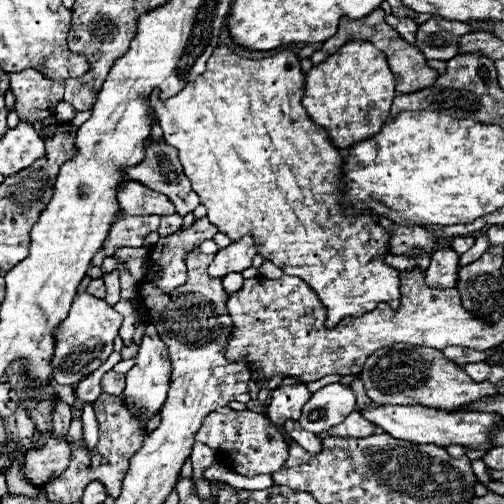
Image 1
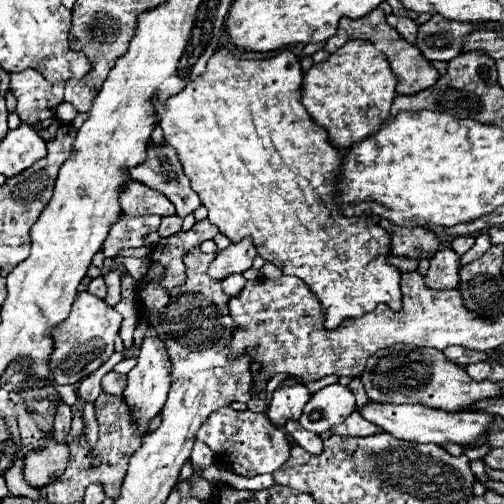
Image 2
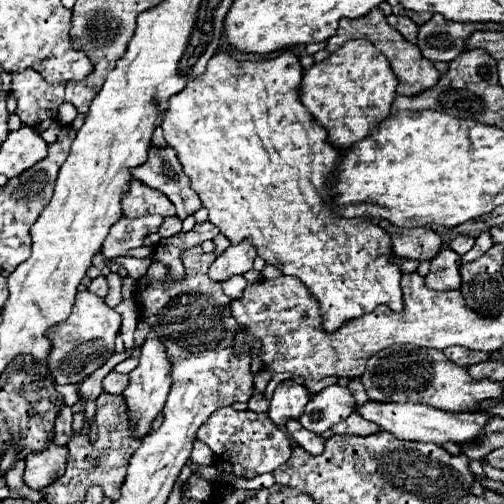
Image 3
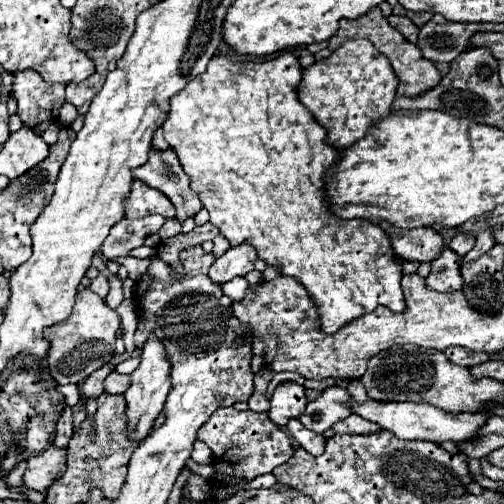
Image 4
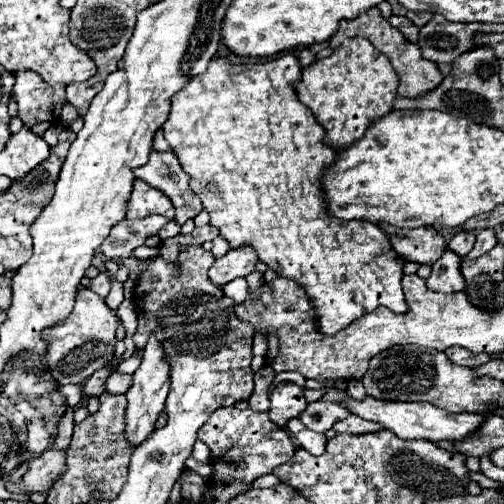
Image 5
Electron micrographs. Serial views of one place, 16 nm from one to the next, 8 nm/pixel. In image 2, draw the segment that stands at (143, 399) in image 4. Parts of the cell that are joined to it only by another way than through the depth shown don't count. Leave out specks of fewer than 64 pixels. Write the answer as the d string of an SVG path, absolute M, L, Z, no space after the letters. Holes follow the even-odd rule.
M150 328L142 346L140 346L138 366L132 372L128 372L128 386L124 390L124 400L130 408L130 416L140 426L138 430L142 432L142 436L148 432L150 420L162 410L168 390L170 390L170 360L168 360L164 342L156 336L154 328Z

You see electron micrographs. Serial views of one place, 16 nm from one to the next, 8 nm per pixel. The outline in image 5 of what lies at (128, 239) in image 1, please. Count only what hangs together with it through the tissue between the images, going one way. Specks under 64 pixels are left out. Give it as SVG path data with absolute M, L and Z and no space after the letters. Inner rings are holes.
M148 216L140 220L122 220L118 222L108 238L102 242L100 252L112 260L112 258L130 258L132 250L142 246L150 236L158 234L160 228L168 222L164 216Z

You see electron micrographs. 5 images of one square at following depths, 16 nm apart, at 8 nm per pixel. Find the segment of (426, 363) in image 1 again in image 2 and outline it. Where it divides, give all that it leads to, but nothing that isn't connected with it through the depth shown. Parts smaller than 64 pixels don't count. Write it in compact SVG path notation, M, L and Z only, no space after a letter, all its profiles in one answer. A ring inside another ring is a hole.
M394 344L384 348L368 358L366 370L360 376L366 394L372 402L392 402L392 404L426 404L432 408L460 412L472 410L472 406L484 398L498 398L502 396L500 384L490 380L476 382L468 376L468 372L452 364L440 350L434 348L418 348L412 344Z

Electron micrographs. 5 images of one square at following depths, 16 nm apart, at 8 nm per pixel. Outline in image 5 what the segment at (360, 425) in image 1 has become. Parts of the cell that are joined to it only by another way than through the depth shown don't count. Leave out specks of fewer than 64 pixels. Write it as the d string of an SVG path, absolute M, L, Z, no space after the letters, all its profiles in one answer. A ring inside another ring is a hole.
M350 414L346 420L336 422L336 424L334 424L334 430L336 430L336 432L346 432L346 434L368 434L368 432L380 430L380 424L374 424L374 422L362 420L362 418L356 416L356 414Z

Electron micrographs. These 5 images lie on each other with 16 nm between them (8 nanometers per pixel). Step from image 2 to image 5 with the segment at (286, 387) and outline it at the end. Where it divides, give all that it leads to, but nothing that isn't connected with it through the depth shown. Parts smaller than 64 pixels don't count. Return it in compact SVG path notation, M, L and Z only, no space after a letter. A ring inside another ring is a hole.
M282 382L282 384L276 384L274 390L270 392L268 416L274 424L284 428L288 424L288 420L298 418L306 406L308 406L308 402L304 398L302 388L294 382Z

